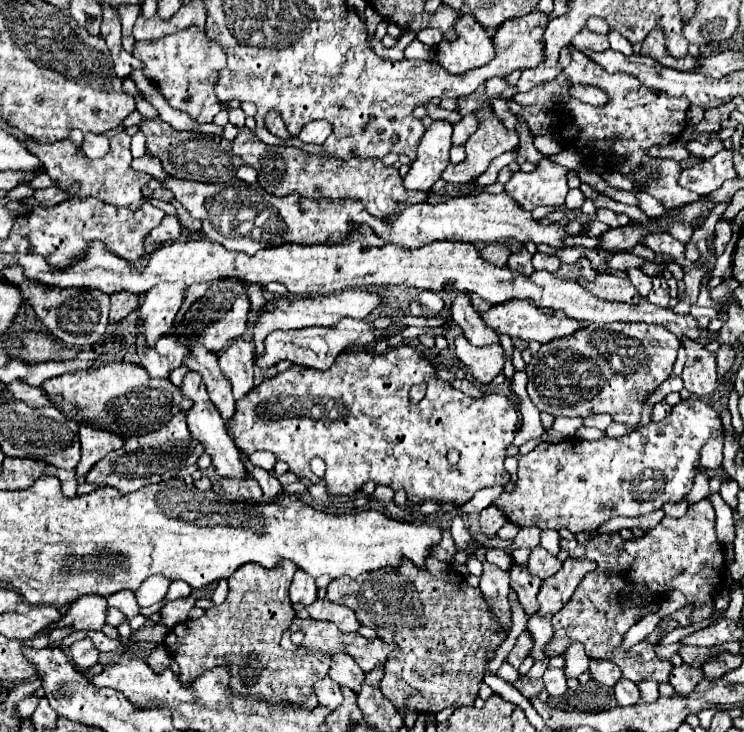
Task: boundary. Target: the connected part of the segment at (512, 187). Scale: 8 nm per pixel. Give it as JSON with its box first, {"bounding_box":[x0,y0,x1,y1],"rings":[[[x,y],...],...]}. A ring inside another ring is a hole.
{"bounding_box":[506,160,568,210],"rings":[[[540,160],[534,172],[516,172],[506,184],[506,192],[528,210],[538,206],[558,206],[564,204],[568,192],[566,174],[568,168],[552,164],[550,160]]]}

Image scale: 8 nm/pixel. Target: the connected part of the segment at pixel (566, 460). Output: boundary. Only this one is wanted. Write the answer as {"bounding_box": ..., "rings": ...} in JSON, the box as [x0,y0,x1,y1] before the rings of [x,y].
{"bounding_box":[494,400,722,534],"rings":[[[682,400],[680,404],[676,404],[672,408],[672,414],[666,416],[664,422],[650,422],[648,426],[644,426],[644,428],[640,428],[636,432],[630,432],[630,434],[626,434],[622,438],[608,438],[608,436],[604,436],[604,438],[594,440],[594,442],[572,438],[572,440],[558,442],[558,444],[546,444],[546,442],[544,444],[538,444],[532,452],[518,454],[520,466],[518,466],[518,482],[516,482],[516,488],[512,492],[508,492],[508,494],[502,494],[494,504],[496,504],[496,508],[500,508],[506,514],[506,518],[510,522],[514,522],[514,524],[518,524],[522,528],[524,526],[538,526],[540,530],[546,530],[546,528],[562,530],[562,528],[566,528],[572,534],[578,534],[578,532],[584,532],[584,530],[594,532],[594,530],[598,530],[604,522],[608,522],[614,516],[630,516],[630,518],[636,518],[636,516],[642,516],[642,514],[650,514],[650,512],[662,508],[666,502],[680,502],[690,492],[692,482],[694,482],[694,476],[696,476],[696,466],[698,466],[698,460],[700,460],[700,448],[708,442],[708,438],[712,436],[712,432],[718,430],[718,428],[722,428],[722,420],[720,420],[720,416],[708,404],[704,404],[700,400]]]}

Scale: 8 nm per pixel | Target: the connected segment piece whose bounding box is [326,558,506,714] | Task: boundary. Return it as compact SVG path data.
M428 558L426 570L420 570L414 564L402 564L400 568L380 568L376 572L364 572L364 576L358 576L356 580L352 580L350 576L336 578L328 584L326 598L330 602L352 608L364 626L374 628L384 642L396 644L396 650L388 658L390 662L386 664L380 690L392 704L398 706L402 714L408 712L402 708L404 702L418 712L440 712L452 706L474 706L480 682L484 678L484 664L490 660L490 656L494 656L496 648L506 638L506 632L492 616L480 590L468 586L462 574L458 574L448 562L440 562L438 558Z

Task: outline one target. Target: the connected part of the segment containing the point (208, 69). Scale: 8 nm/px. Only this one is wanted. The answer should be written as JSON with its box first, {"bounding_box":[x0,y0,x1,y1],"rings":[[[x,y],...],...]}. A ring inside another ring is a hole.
{"bounding_box":[132,26,226,124],"rings":[[[190,26],[158,40],[134,42],[132,54],[142,60],[144,76],[162,90],[172,108],[186,112],[198,124],[210,124],[222,110],[222,104],[214,94],[214,86],[218,82],[218,72],[226,66],[226,52],[220,44],[208,40],[198,26]]]}

